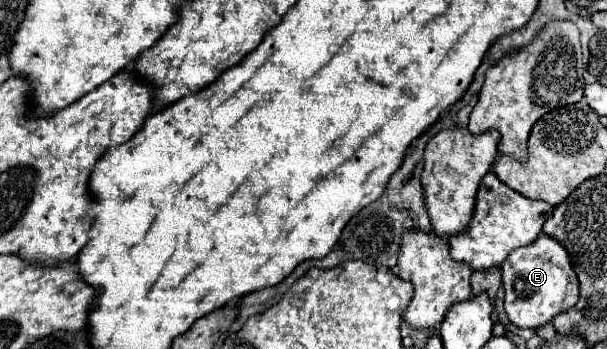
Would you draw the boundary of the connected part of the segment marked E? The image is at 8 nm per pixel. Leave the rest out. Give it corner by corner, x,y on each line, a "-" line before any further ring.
539,235
539,239
527,247
521,247
509,255
503,273
505,287
505,311
513,325
521,329
539,329
543,325
553,323
553,319
569,311
579,301
579,281
571,267
567,251
547,235

